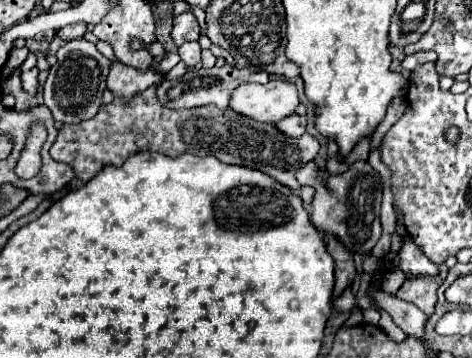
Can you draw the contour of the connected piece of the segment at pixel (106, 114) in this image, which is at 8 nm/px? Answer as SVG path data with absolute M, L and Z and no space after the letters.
M152 85L148 91L136 93L128 101L124 101L122 97L114 97L112 103L100 105L96 117L76 125L64 125L52 145L50 155L56 161L72 165L72 169L76 171L76 179L82 183L90 181L102 167L118 167L128 157L140 151L162 153L168 157L178 157L182 153L200 157L214 155L222 163L258 169L274 177L278 183L290 187L292 191L298 191L300 183L296 179L296 173L320 151L318 139L310 133L294 139L282 133L274 123L260 123L232 109L216 109L214 105L194 109L164 107L156 97L156 89L158 85Z

